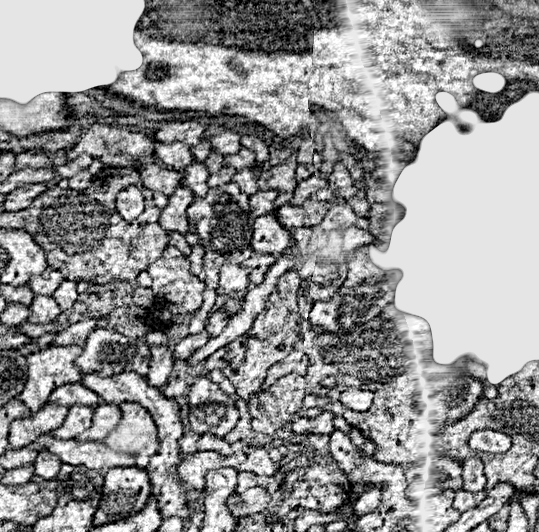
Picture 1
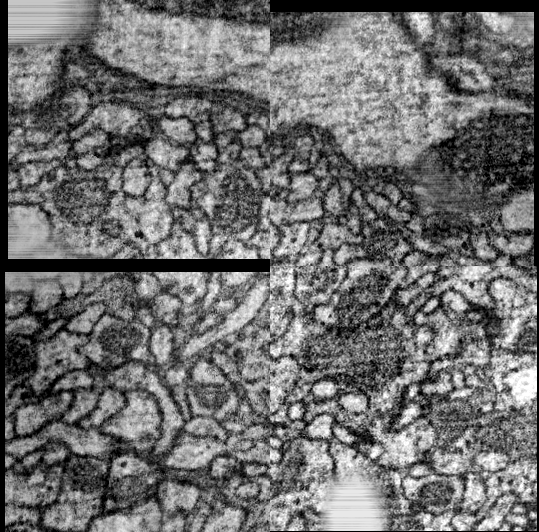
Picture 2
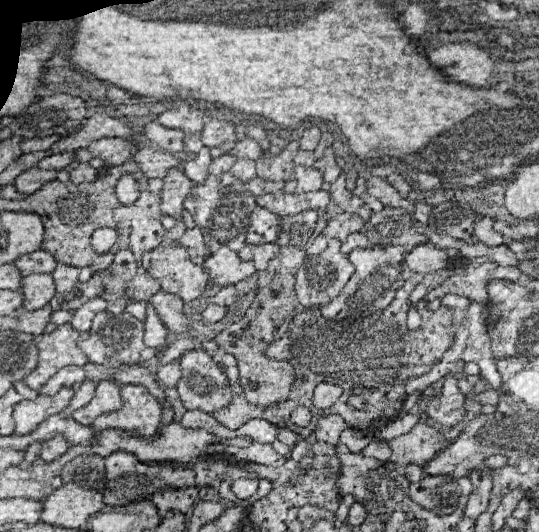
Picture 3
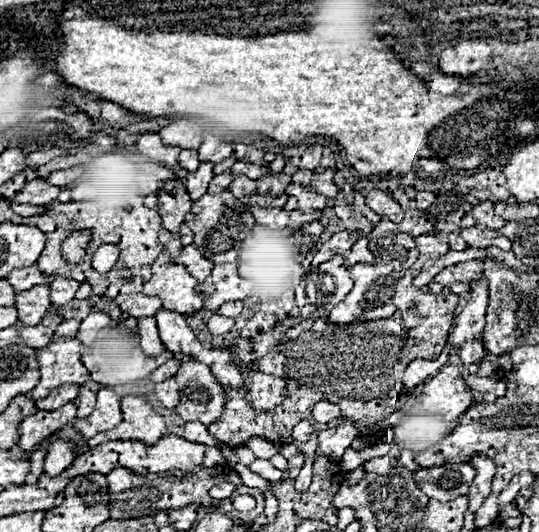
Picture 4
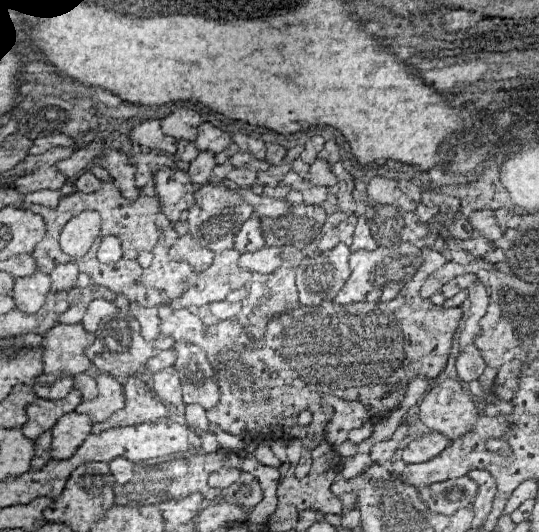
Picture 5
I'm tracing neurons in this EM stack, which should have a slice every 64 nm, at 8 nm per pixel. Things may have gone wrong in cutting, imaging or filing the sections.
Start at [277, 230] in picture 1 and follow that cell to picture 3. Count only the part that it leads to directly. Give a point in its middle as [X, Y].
[265, 227]

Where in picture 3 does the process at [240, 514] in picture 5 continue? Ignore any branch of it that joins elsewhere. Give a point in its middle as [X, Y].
[204, 511]

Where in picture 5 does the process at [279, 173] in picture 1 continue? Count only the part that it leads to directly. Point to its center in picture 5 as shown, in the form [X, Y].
[272, 178]

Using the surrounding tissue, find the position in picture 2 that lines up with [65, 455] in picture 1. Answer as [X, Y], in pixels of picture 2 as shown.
[69, 442]

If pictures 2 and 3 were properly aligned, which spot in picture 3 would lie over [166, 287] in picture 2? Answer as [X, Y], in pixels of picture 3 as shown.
[162, 282]

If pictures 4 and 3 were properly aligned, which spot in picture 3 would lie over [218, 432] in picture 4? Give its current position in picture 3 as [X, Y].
[218, 419]

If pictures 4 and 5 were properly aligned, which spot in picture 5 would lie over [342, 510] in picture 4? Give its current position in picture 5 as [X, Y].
[342, 497]

